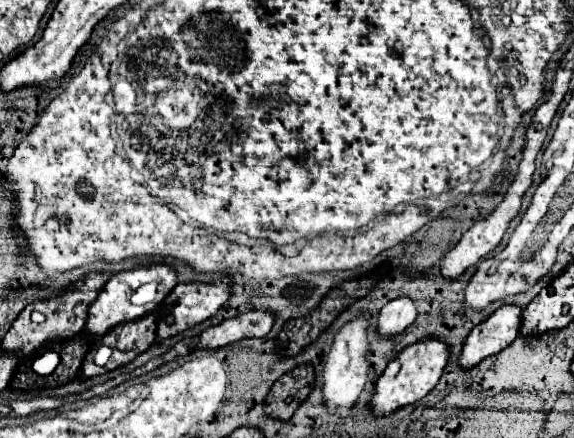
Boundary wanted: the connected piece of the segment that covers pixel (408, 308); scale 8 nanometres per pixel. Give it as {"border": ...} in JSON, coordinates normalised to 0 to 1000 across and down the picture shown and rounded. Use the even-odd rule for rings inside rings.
{"border":[[[692,678],[678,687],[660,710],[660,747],[657,756],[671,769],[699,760],[709,742],[716,742],[726,724],[726,701],[716,678]]]}

